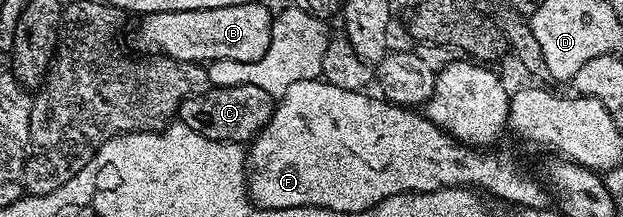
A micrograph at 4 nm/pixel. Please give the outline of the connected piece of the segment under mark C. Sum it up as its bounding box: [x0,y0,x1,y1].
[178,85,274,145]

